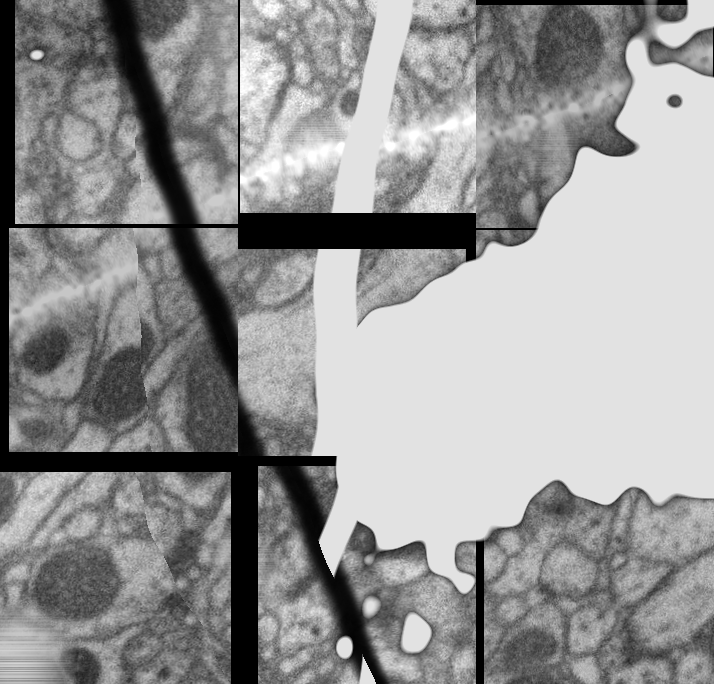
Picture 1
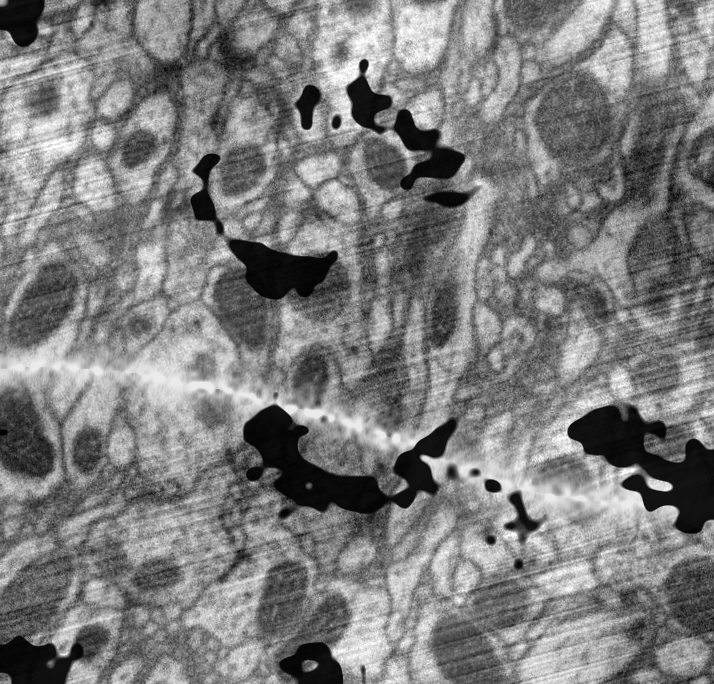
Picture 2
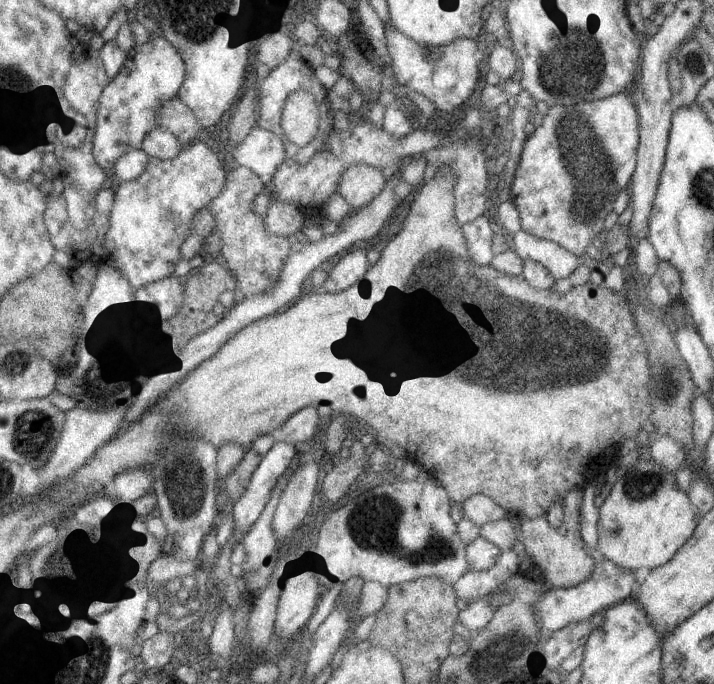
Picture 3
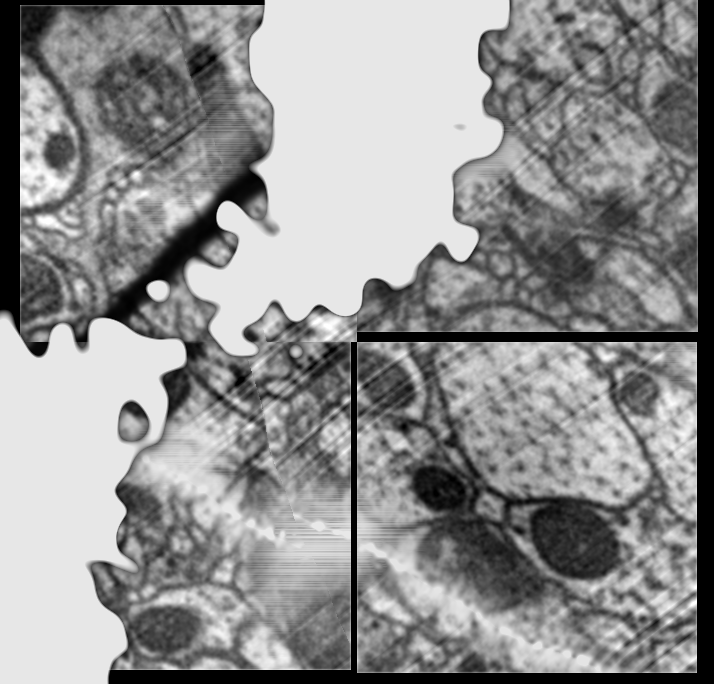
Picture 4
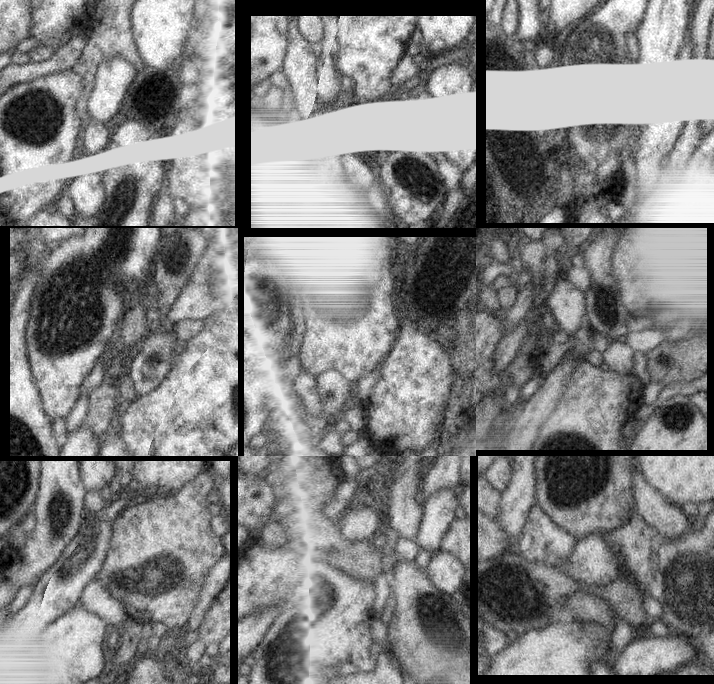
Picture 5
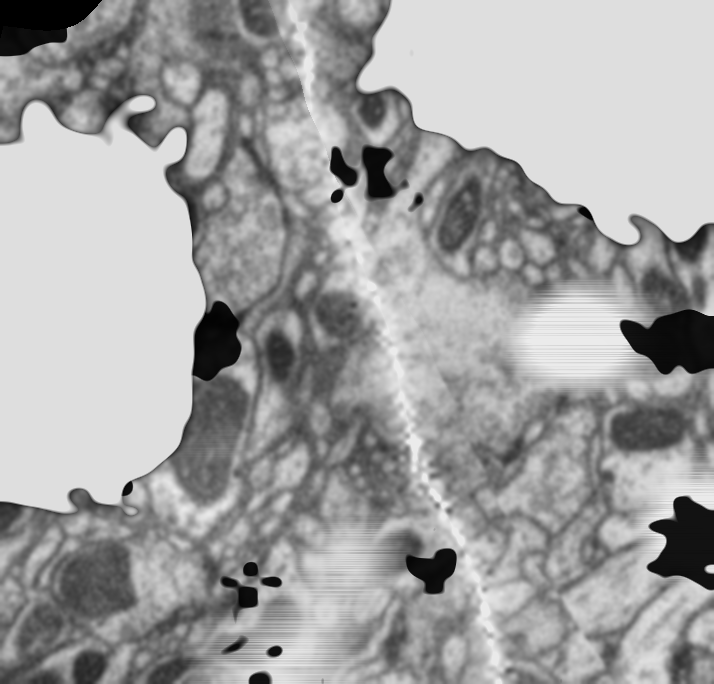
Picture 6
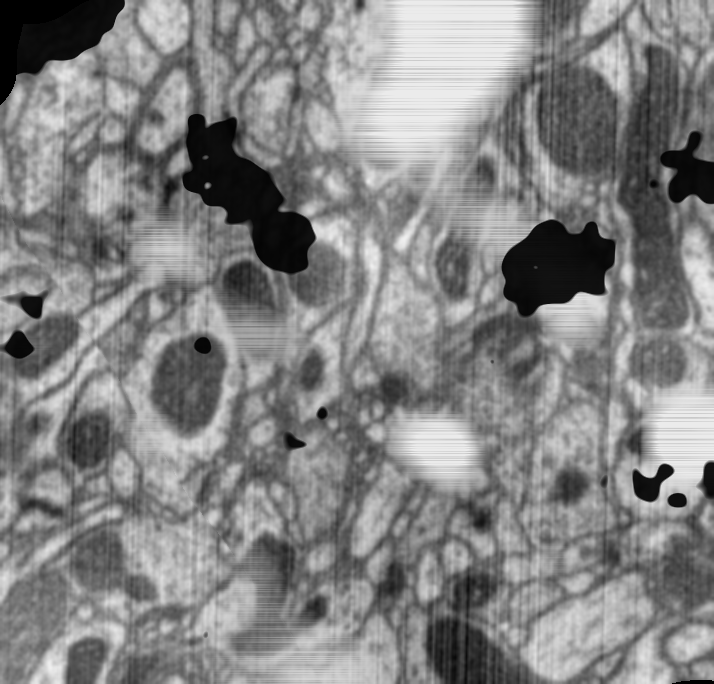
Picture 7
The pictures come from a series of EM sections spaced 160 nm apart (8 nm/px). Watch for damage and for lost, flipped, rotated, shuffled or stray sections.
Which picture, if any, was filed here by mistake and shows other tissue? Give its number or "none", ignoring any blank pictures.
4

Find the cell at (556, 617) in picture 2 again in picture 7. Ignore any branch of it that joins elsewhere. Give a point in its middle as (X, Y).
(532, 598)

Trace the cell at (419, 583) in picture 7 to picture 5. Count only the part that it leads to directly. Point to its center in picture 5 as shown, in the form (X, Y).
(437, 510)

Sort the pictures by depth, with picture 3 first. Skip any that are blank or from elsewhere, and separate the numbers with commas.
3, 1, 6, 7, 2, 5

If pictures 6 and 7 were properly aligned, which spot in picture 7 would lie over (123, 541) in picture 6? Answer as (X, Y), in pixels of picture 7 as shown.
(118, 525)

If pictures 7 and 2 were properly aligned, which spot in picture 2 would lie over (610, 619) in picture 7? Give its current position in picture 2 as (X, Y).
(628, 634)

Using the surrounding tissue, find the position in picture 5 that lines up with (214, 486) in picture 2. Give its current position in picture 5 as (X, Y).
(205, 497)

